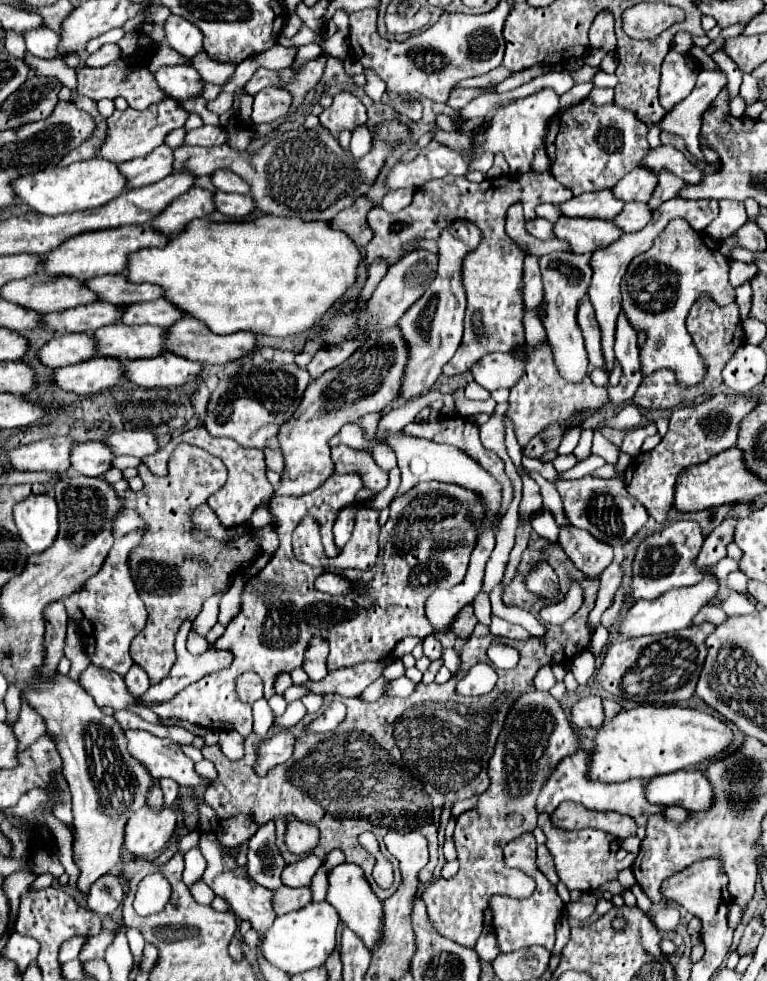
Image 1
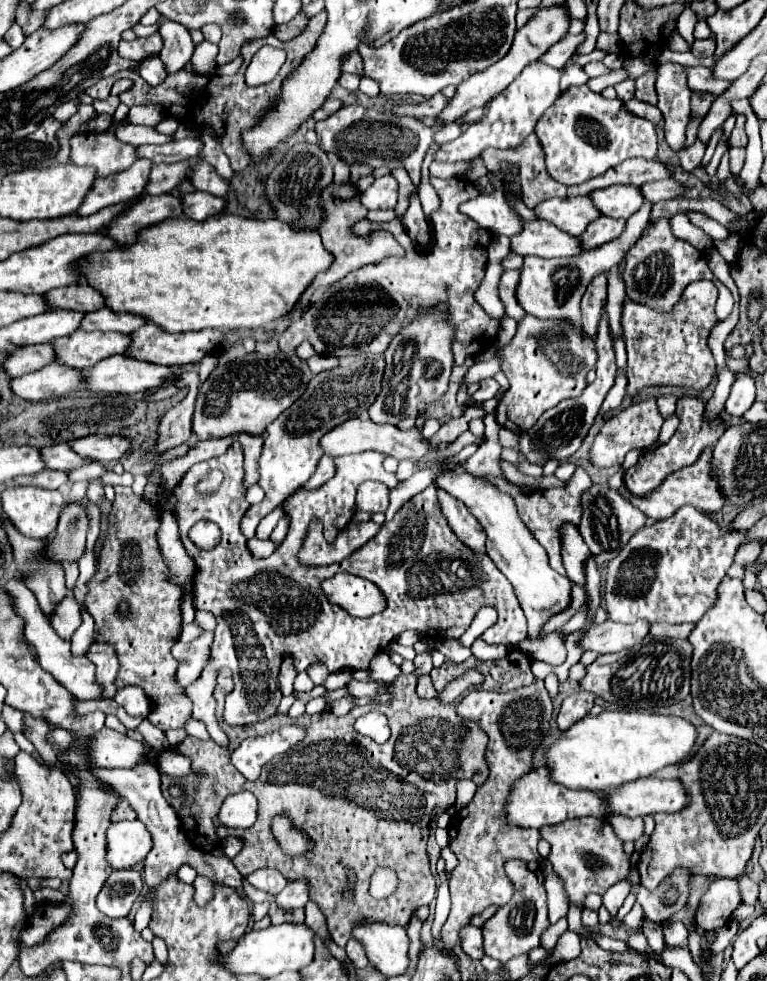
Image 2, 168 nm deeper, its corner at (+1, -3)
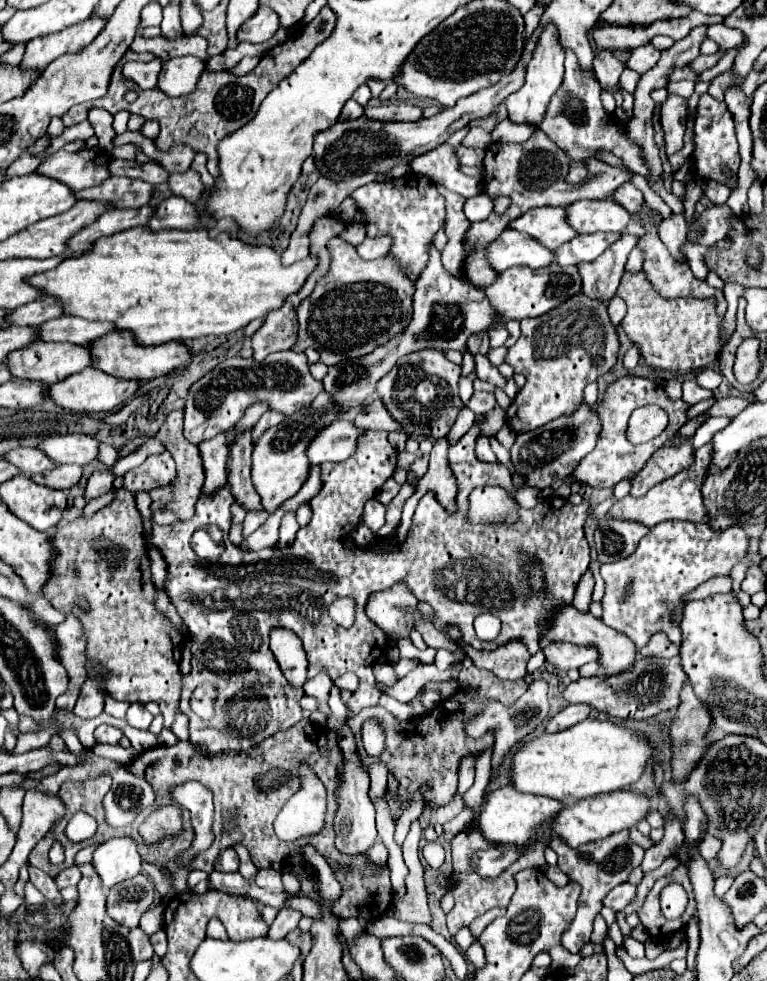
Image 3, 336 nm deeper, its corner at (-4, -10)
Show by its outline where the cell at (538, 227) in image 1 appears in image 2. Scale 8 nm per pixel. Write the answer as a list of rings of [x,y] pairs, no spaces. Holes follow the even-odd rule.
[[[492,173],[488,178],[494,185],[492,193],[484,193],[482,197],[470,199],[460,205],[460,211],[472,217],[480,227],[494,235],[514,237],[514,233],[522,231],[524,219],[508,205],[504,197],[504,185]]]

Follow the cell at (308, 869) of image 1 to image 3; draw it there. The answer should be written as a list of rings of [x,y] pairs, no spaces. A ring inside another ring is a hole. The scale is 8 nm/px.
[[[283,910],[283,912],[279,912],[277,914],[277,918],[275,918],[275,922],[271,924],[271,928],[269,928],[269,938],[271,940],[281,940],[281,938],[285,938],[291,930],[295,930],[297,928],[297,922],[301,920],[301,912],[297,912],[297,910]]]

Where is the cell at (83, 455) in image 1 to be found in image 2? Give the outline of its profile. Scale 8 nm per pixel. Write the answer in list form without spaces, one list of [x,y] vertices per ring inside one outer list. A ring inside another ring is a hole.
[[[56,443],[56,445],[44,447],[42,457],[44,457],[46,469],[54,469],[54,471],[80,469],[88,461],[88,457],[78,457],[78,453],[74,453],[74,449],[70,449],[68,443]]]

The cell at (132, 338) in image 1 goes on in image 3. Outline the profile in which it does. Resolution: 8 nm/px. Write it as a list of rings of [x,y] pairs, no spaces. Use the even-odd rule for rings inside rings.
[[[35,342],[27,344],[27,348],[19,348],[19,352],[11,352],[11,356],[5,360],[9,366],[9,372],[13,378],[23,380],[41,380],[45,384],[53,384],[57,380],[65,380],[71,376],[71,372],[81,372],[91,364],[89,346],[75,346],[67,342]]]

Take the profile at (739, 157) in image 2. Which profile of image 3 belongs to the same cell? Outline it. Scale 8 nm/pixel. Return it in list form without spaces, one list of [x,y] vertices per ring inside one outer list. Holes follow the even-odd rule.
[[[703,94],[695,108],[691,160],[695,160],[695,174],[701,180],[714,180],[719,184],[725,184],[730,191],[737,188],[737,168],[739,168],[741,160],[739,160],[739,146],[737,146],[737,138],[735,138],[733,116],[731,116],[731,112],[727,112],[725,102],[719,102],[719,100],[711,98],[709,94]],[[725,166],[729,168],[729,174],[723,172]]]

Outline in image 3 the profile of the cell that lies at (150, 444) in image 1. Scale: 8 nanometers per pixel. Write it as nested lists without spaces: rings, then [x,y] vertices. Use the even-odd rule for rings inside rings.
[[[53,434],[37,444],[47,458],[55,464],[79,464],[85,466],[97,460],[99,442],[87,434]]]

